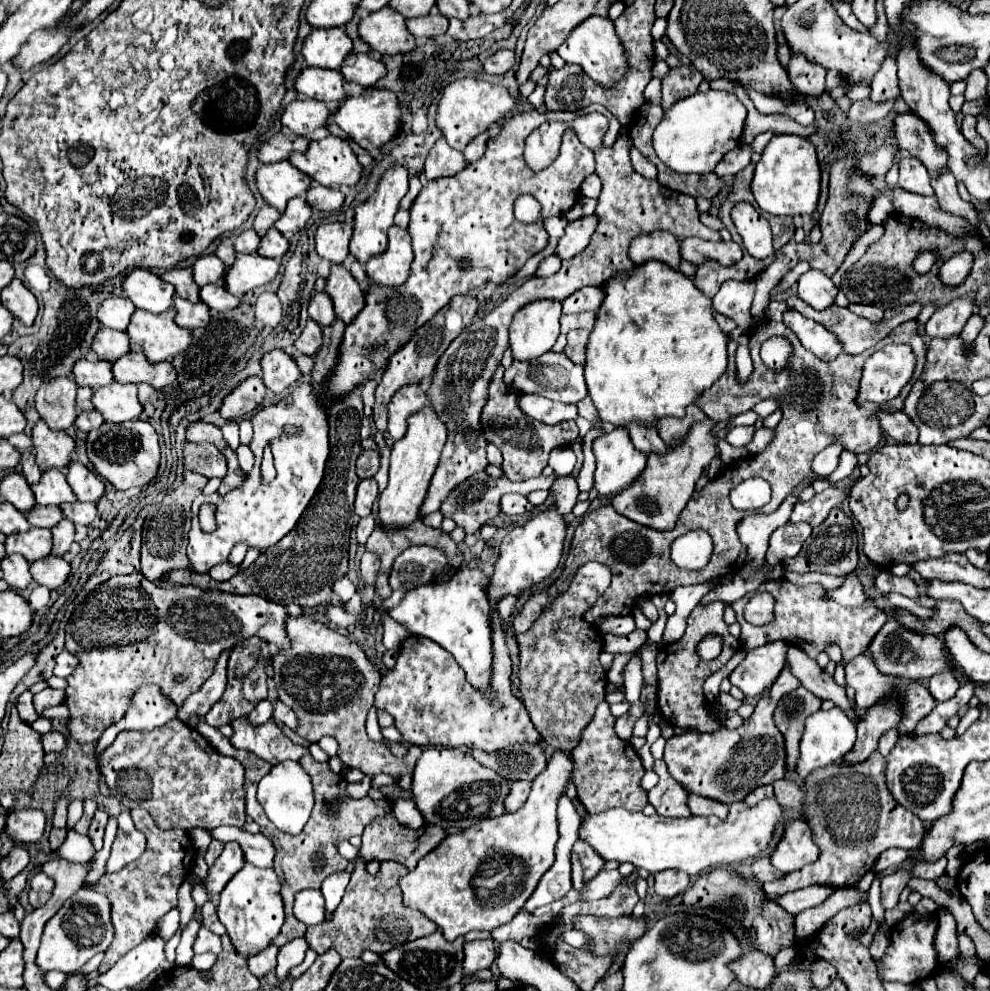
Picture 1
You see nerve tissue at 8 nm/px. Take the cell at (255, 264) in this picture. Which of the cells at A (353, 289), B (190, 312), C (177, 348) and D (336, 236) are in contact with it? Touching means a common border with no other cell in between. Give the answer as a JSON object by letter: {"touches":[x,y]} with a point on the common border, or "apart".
{"A":"apart","B":"apart","C":"apart","D":"apart"}

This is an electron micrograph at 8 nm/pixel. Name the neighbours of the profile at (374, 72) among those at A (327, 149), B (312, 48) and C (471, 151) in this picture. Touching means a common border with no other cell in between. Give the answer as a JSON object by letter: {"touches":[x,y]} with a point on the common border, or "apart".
{"A":"apart","B":{"touches":[344,59]},"C":"apart"}

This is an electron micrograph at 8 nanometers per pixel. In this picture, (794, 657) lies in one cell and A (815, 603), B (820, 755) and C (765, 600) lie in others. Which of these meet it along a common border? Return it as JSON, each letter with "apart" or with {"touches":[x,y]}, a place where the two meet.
{"A":{"touches":[802,648]},"B":{"touches":[845,712]},"C":"apart"}

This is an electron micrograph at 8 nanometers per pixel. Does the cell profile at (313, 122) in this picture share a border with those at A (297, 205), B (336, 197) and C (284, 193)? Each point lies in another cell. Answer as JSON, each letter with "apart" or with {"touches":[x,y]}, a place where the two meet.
{"A":"apart","B":"apart","C":"apart"}

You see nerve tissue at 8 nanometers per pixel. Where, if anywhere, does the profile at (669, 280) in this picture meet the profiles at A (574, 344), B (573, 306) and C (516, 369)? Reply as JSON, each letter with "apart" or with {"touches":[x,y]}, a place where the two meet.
{"A":{"touches":[586,347]},"B":{"touches":[603,299]},"C":{"touches":[584,378]}}

